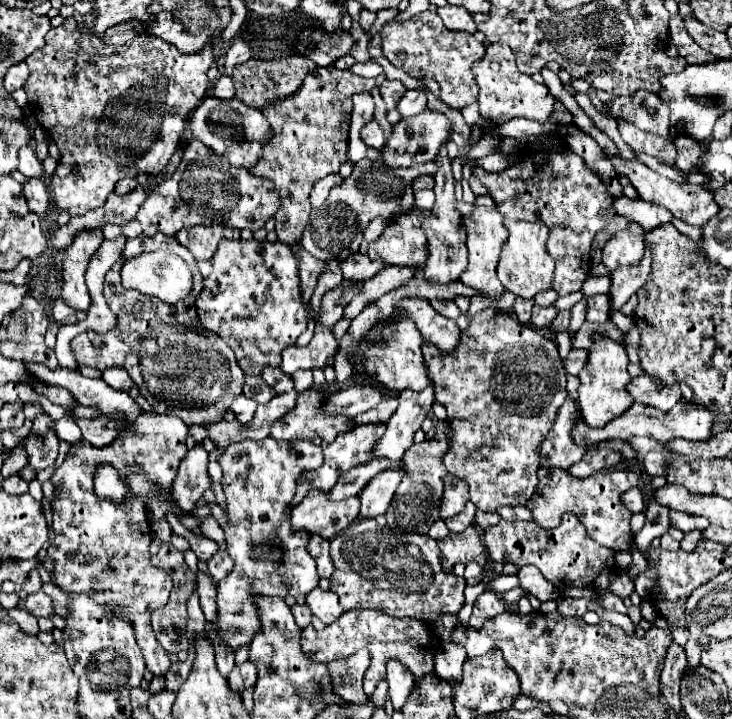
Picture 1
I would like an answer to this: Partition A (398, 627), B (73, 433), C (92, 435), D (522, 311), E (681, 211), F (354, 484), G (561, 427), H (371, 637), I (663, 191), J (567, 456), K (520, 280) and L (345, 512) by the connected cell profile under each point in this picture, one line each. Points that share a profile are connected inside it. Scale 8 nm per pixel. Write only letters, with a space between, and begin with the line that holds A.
A H
B
C
D
E I
F
G J
K
L

